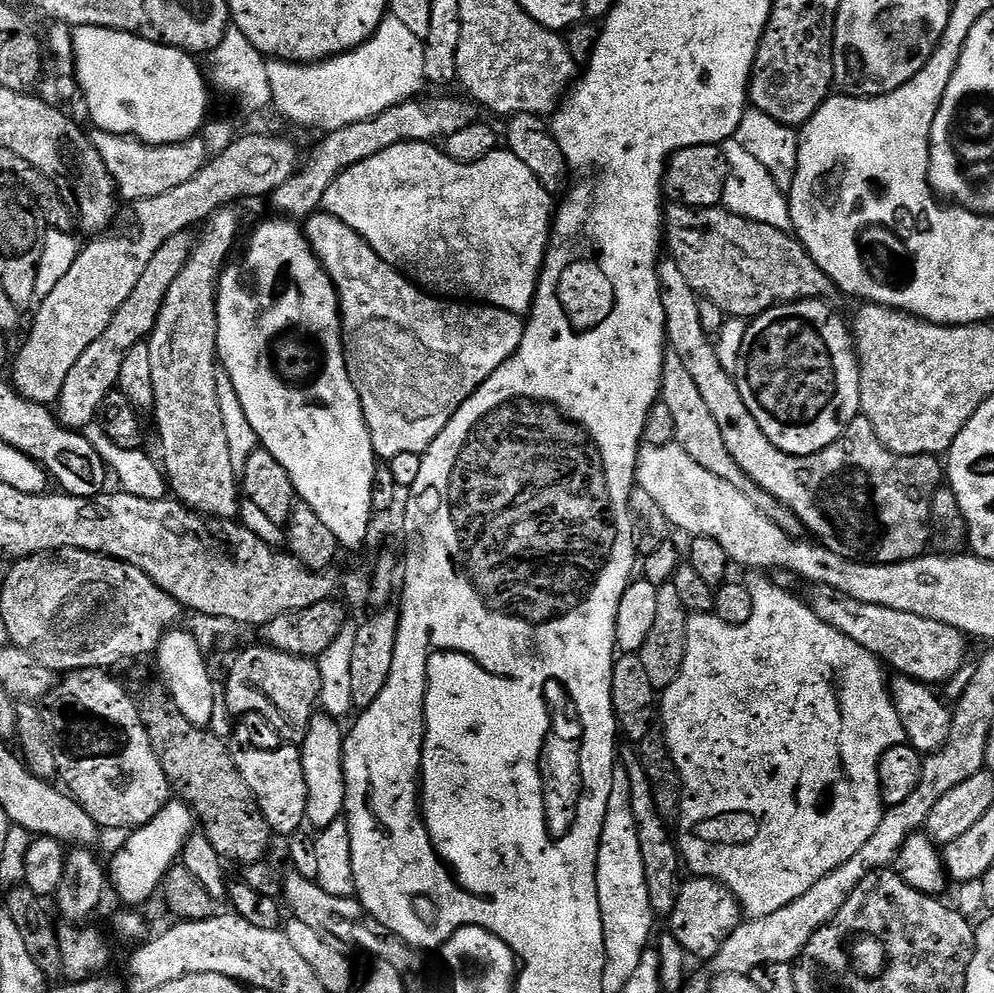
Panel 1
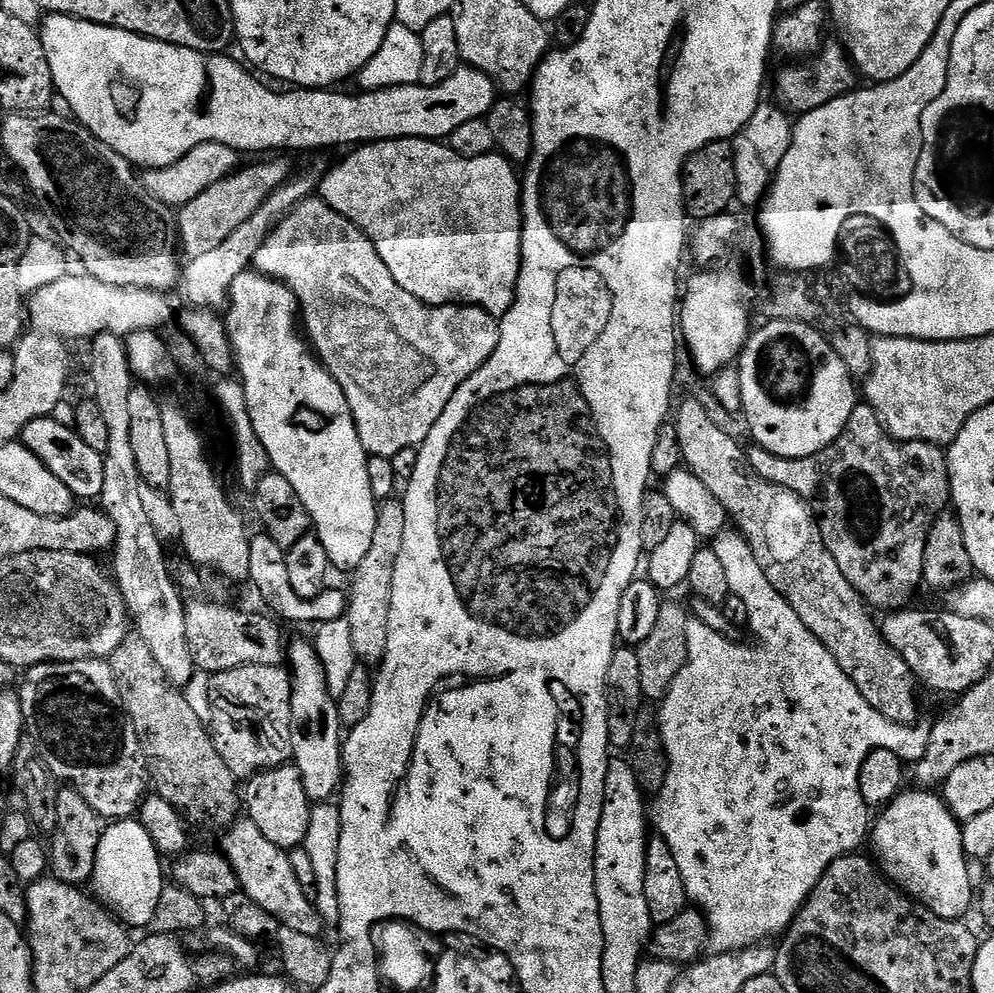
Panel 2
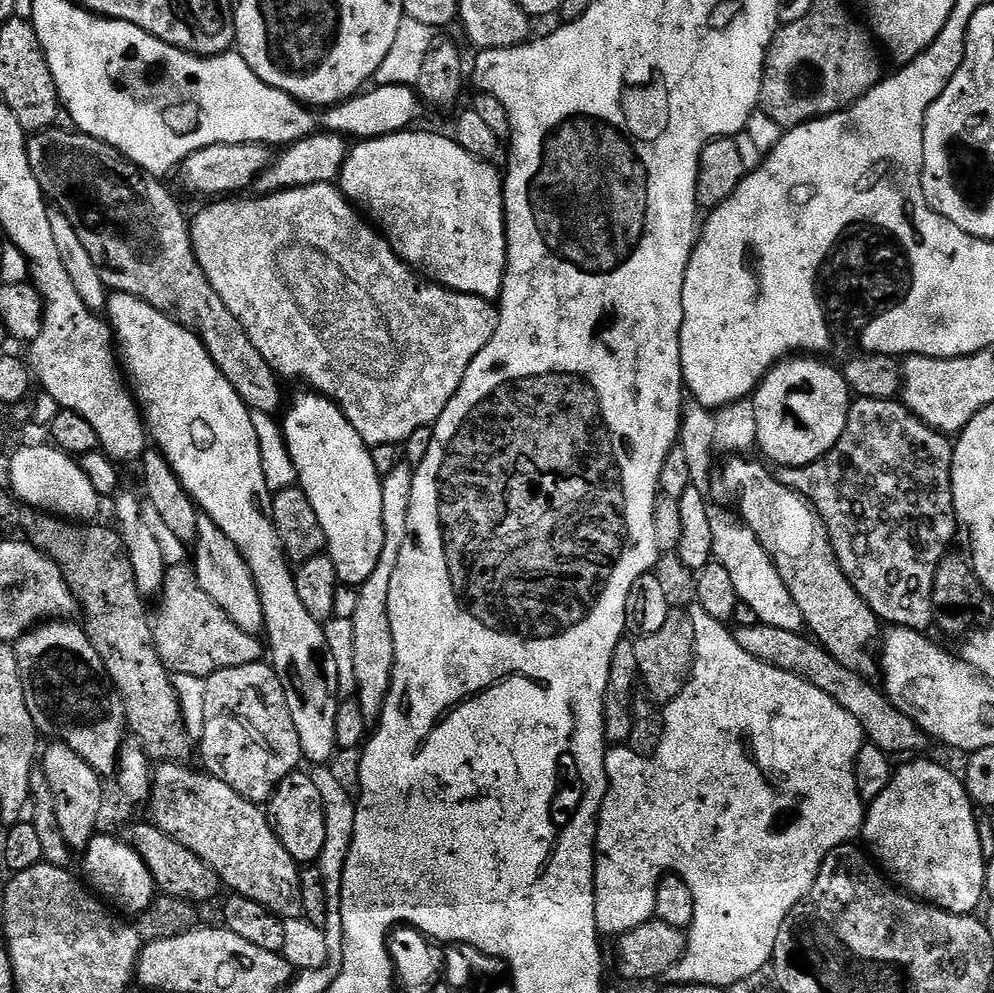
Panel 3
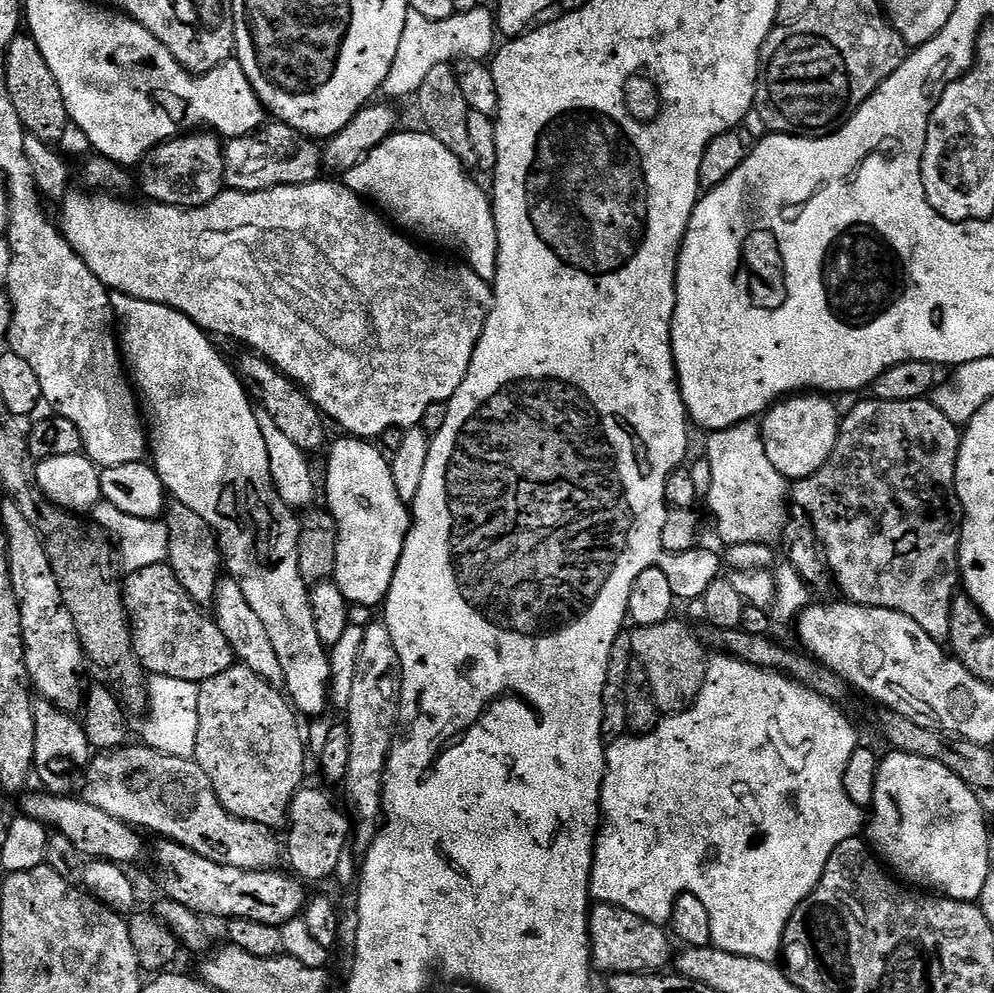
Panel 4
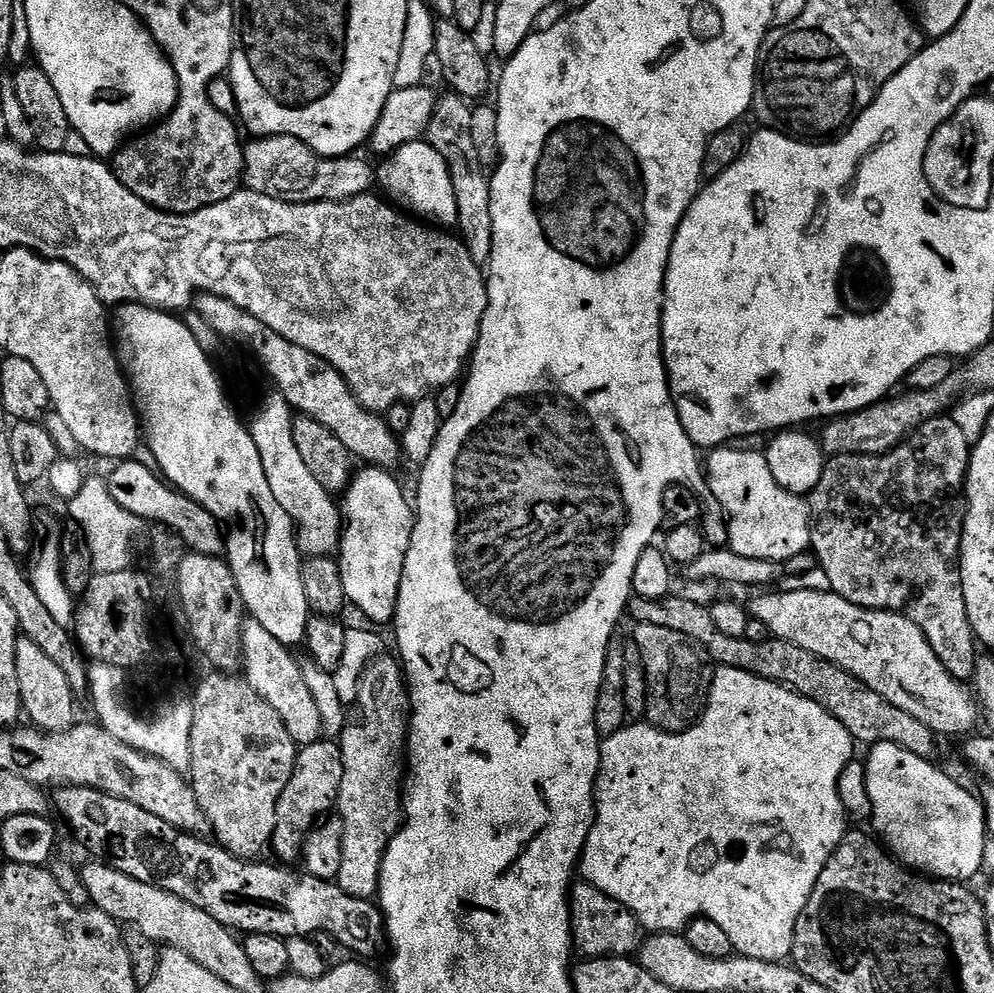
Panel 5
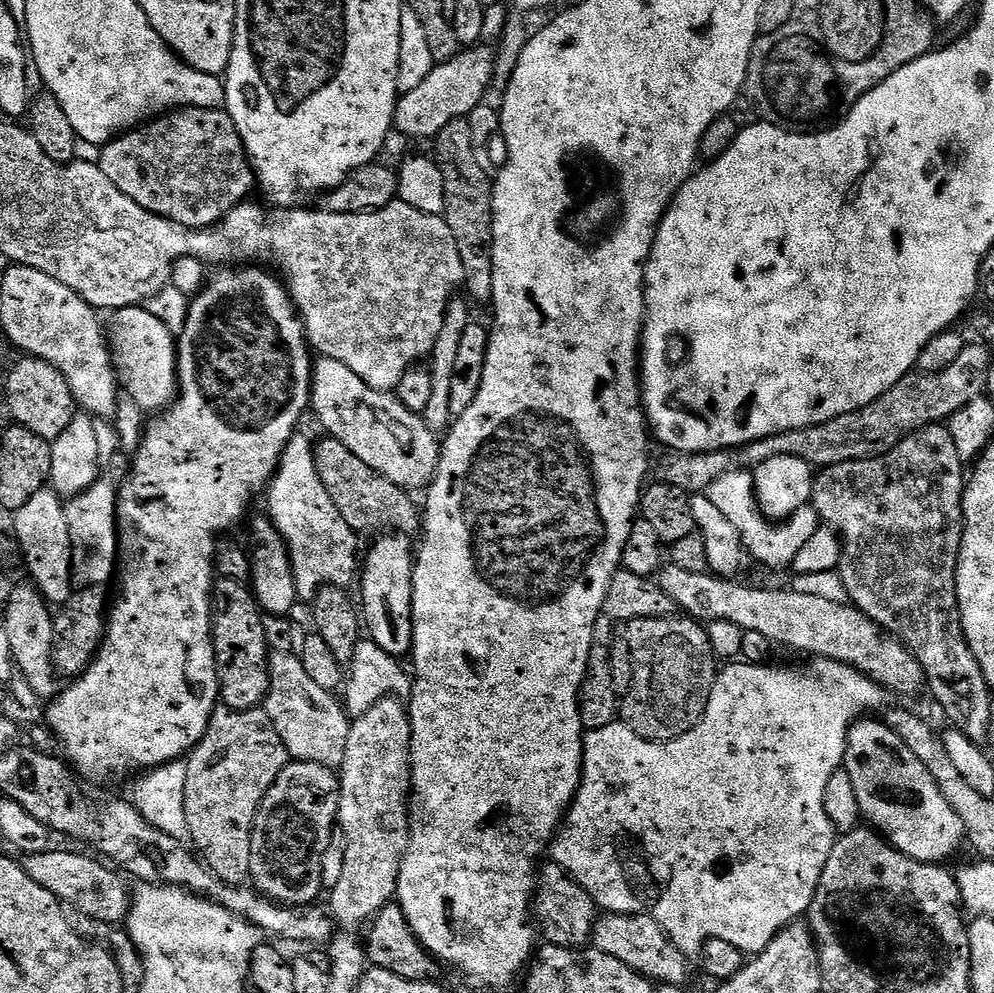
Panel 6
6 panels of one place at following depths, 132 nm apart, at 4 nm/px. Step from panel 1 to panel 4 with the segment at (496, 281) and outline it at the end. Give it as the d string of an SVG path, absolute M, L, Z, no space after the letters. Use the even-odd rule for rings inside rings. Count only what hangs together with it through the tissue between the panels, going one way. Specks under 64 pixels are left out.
M426 130L419 131L393 132L386 142L370 150L362 162L347 169L343 173L342 183L354 195L379 206L385 213L393 212L397 220L395 223L401 229L409 233L417 232L457 252L459 259L472 268L478 278L495 281L498 270L498 230L489 193L485 189L483 192L468 177L466 165L450 154L450 150L446 150L438 138Z

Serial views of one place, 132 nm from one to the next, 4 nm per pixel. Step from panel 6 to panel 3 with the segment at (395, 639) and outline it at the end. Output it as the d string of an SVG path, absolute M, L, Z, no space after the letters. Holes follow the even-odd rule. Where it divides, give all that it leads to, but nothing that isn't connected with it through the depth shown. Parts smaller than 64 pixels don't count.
M311 390L304 393L287 405L283 413L282 431L289 458L296 468L298 486L306 494L310 506L314 506L316 523L319 531L324 531L328 539L327 555L334 562L334 570L338 570L341 585L359 586L374 574L378 562L384 553L384 523L382 522L382 477L376 472L374 458L369 445L350 426L350 422L342 414L340 407L327 396L321 396Z

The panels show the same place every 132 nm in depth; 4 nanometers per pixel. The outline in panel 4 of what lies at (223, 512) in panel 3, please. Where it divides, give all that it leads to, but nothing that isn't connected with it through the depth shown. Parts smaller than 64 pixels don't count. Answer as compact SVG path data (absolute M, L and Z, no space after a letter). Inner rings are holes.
M112 292L111 298L122 363L135 391L142 397L150 425L150 460L167 495L177 504L190 506L198 518L206 518L215 530L227 575L242 586L246 602L250 602L254 614L262 618L262 626L266 626L266 634L270 634L270 642L274 642L274 650L278 650L284 688L292 707L303 715L304 712L308 716L322 715L324 707L330 704L330 652L322 638L318 638L314 614L310 614L309 585L298 570L300 520L275 489L258 412L248 401L249 389L237 369L220 357L219 350L211 344L209 333L178 310L121 292Z

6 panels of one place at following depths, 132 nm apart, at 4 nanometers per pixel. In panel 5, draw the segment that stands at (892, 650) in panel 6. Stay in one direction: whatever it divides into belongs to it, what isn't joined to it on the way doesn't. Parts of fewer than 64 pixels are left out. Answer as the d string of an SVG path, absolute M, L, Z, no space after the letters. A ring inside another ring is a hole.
M768 590L757 596L760 597L750 605L750 616L763 622L775 639L802 646L802 650L810 650L820 660L836 664L886 698L886 702L898 706L898 710L914 714L930 731L941 737L964 738L978 724L975 695L946 671L922 630L910 622L908 615L864 608L834 591Z

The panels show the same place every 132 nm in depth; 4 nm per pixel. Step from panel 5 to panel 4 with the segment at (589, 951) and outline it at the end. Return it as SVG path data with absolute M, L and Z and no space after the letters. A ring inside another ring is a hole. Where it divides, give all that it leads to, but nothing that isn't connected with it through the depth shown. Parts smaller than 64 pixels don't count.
M599 902L591 905L588 914L588 943L592 946L592 967L597 973L608 972L609 977L618 974L642 974L643 972L663 973L673 959L674 940L664 932L655 920L638 918L630 910L622 910L613 904Z

